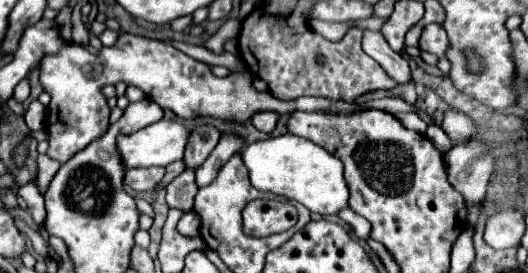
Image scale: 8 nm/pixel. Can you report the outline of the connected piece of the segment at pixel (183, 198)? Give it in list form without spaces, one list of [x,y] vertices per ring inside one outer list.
[[[184,170],[180,178],[176,178],[168,188],[166,188],[166,202],[170,208],[178,208],[182,212],[192,210],[192,202],[196,196],[196,182],[194,182],[194,170]]]

